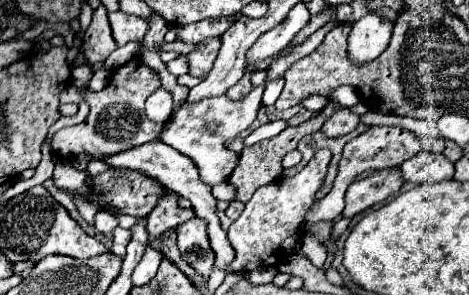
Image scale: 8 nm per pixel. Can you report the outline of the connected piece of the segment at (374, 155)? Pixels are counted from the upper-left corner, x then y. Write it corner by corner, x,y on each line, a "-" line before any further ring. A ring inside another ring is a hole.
369,126
367,132
363,132
361,136
349,140
343,148
343,156
339,160
339,172
337,172
337,178
335,178
335,184
331,188
331,192
319,200
319,204
315,204
307,216
305,216
305,224
303,228
307,230
307,220
335,220
337,216
341,216
343,212
343,196
349,188
349,184
365,170
379,170
379,168
391,168
391,166
401,166
405,160
413,158
415,154
423,152
423,146
419,142
419,138
405,130
405,128
399,128
399,126

